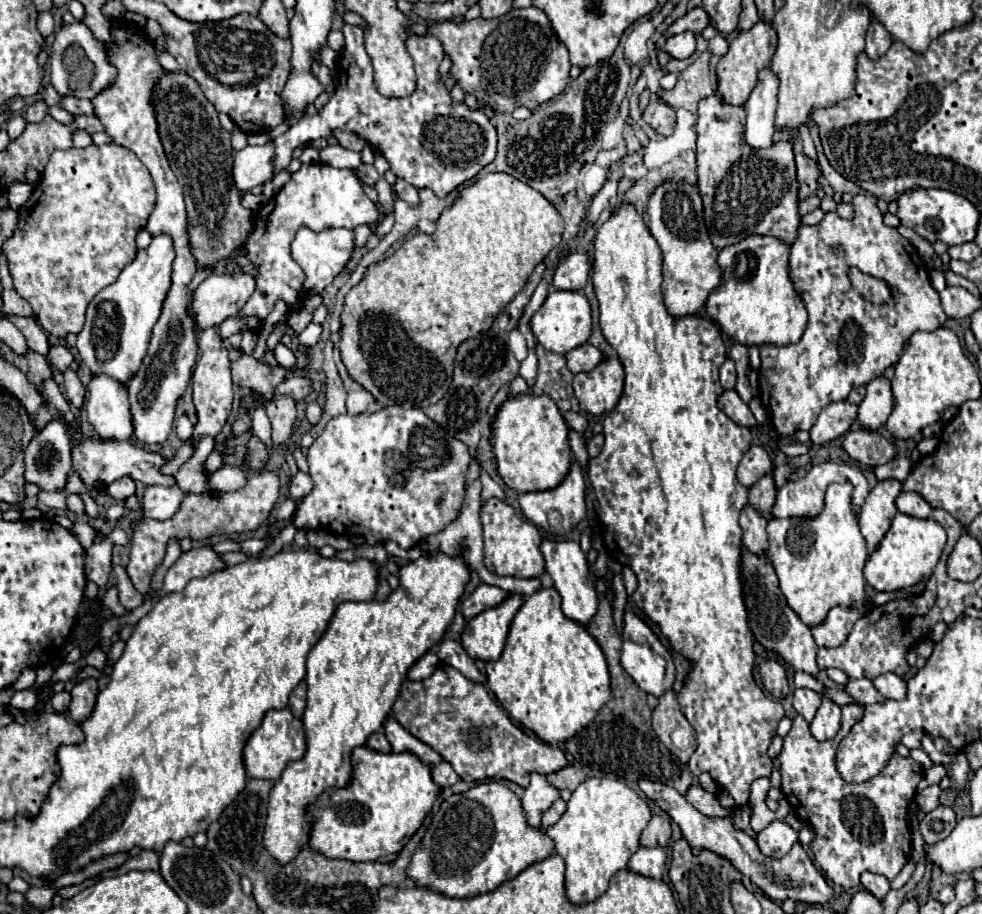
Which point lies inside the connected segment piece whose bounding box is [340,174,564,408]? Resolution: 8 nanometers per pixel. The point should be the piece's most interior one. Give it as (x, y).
(436, 291)

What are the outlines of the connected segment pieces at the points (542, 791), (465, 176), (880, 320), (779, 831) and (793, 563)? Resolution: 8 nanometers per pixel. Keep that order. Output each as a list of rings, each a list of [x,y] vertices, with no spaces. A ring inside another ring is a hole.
[[[532,774],[530,786],[524,790],[524,796],[520,798],[528,826],[540,828],[542,812],[548,810],[552,802],[558,798],[560,798],[560,790],[556,790],[542,774]]]
[[[344,24],[342,28],[346,44],[338,62],[338,86],[336,92],[330,96],[330,100],[316,110],[314,114],[304,114],[296,124],[292,124],[292,128],[274,138],[274,174],[286,170],[288,162],[292,160],[292,150],[298,148],[302,142],[312,142],[318,138],[332,138],[334,130],[348,130],[358,134],[362,140],[366,140],[374,150],[380,150],[388,162],[392,172],[406,180],[408,184],[416,186],[416,188],[430,188],[434,190],[436,196],[446,196],[450,194],[454,188],[458,188],[460,184],[464,184],[466,180],[474,178],[486,164],[490,164],[496,156],[496,128],[490,124],[488,116],[480,110],[470,110],[466,104],[456,104],[450,98],[450,92],[442,86],[440,78],[438,78],[438,64],[444,58],[444,50],[442,44],[434,38],[434,36],[410,36],[406,46],[410,56],[414,58],[414,68],[416,68],[416,90],[406,96],[404,100],[394,100],[394,98],[386,98],[382,96],[376,86],[374,86],[374,70],[372,70],[372,62],[370,56],[364,50],[364,32],[360,26],[354,24]]]
[[[854,196],[852,200],[856,216],[852,220],[840,218],[836,212],[828,212],[824,220],[818,226],[802,226],[798,228],[798,236],[790,246],[790,258],[788,258],[788,272],[790,280],[794,284],[794,290],[798,292],[800,300],[804,302],[808,310],[808,326],[802,334],[800,342],[788,344],[782,348],[776,346],[760,346],[760,382],[762,382],[762,396],[764,396],[764,408],[770,414],[772,426],[780,438],[792,436],[798,430],[810,430],[816,422],[816,416],[820,410],[832,402],[846,400],[852,388],[872,382],[874,378],[882,376],[886,368],[894,366],[904,350],[904,342],[916,332],[926,330],[932,332],[948,320],[948,316],[942,310],[940,296],[930,284],[930,276],[926,270],[926,264],[918,256],[916,248],[898,234],[896,228],[888,228],[882,222],[882,212],[878,210],[876,202],[868,196]],[[848,266],[858,266],[864,274],[876,276],[886,280],[894,288],[894,298],[890,304],[874,306],[866,300],[862,300],[848,280]],[[858,302],[864,304],[864,312],[858,316],[852,312]]]
[[[774,820],[756,836],[756,844],[760,852],[768,858],[782,858],[784,854],[788,854],[788,850],[796,840],[798,840],[798,834],[782,820]]]
[[[830,484],[826,490],[826,506],[816,518],[772,518],[768,522],[768,558],[776,570],[780,592],[788,606],[810,628],[822,624],[830,608],[850,608],[866,600],[862,570],[868,548],[860,534],[858,518],[852,514],[850,496],[850,484]]]

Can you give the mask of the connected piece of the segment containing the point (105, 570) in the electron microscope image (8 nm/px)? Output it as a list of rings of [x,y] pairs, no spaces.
[[[116,528],[110,536],[106,536],[102,540],[102,544],[92,544],[86,550],[86,562],[84,562],[84,570],[86,570],[86,578],[96,582],[100,588],[106,586],[108,582],[108,574],[112,570],[110,562],[112,562],[112,546],[114,542],[128,542],[128,536],[124,530]]]

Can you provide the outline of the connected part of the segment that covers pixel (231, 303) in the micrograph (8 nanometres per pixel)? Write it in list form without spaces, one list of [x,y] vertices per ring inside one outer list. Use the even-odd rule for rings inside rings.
[[[216,270],[194,292],[192,312],[196,316],[198,330],[208,324],[220,324],[230,316],[236,316],[256,290],[256,280],[246,272],[226,274]]]

